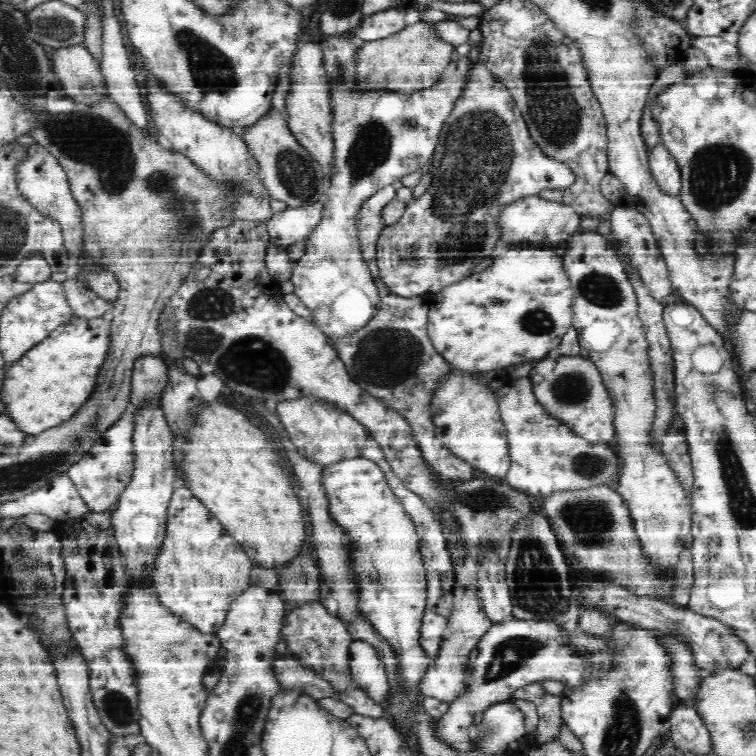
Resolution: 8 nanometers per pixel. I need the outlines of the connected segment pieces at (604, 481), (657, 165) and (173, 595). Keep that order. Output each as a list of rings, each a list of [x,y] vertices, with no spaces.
[[[529,377],[512,379],[497,391],[501,417],[507,428],[511,467],[505,476],[513,489],[545,500],[556,493],[615,487],[622,470],[614,442],[584,438],[563,419],[550,414],[533,391]]]
[[[656,145],[648,151],[648,166],[657,190],[666,197],[678,197],[682,176],[676,161],[662,145]]]
[[[180,487],[173,492],[168,507],[168,530],[164,538],[164,554],[160,554],[156,563],[156,578],[152,592],[168,612],[176,614],[180,620],[188,622],[192,628],[202,634],[217,634],[226,620],[231,604],[236,600],[242,590],[249,588],[250,570],[254,568],[252,560],[234,538],[222,528],[215,514],[193,493],[190,487]]]

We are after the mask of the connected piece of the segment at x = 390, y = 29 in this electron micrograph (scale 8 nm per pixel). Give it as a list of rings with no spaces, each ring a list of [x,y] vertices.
[[[394,8],[380,11],[363,20],[355,32],[365,42],[376,42],[390,38],[405,27],[404,12]]]

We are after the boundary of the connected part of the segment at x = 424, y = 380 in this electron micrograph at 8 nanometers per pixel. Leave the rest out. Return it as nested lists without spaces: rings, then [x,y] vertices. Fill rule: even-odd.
[[[398,184],[379,189],[372,196],[364,199],[364,202],[360,202],[356,214],[353,215],[358,244],[379,290],[382,308],[366,328],[346,340],[335,341],[335,346],[350,378],[368,394],[382,401],[389,409],[396,411],[400,417],[408,421],[408,428],[412,431],[412,440],[416,441],[416,446],[420,449],[420,458],[428,468],[429,476],[432,476],[432,484],[436,485],[436,489],[440,489],[440,498],[433,504],[433,510],[441,520],[446,538],[448,538],[447,548],[455,574],[455,570],[462,570],[462,566],[471,556],[469,550],[466,549],[466,542],[460,540],[464,538],[464,524],[460,523],[458,510],[455,510],[455,502],[451,502],[447,494],[451,493],[456,485],[468,484],[474,478],[474,470],[466,461],[452,456],[435,433],[429,399],[432,398],[436,378],[445,374],[448,365],[446,365],[447,360],[436,350],[434,343],[430,340],[427,330],[429,308],[426,301],[418,297],[406,298],[392,293],[390,287],[383,281],[379,263],[376,261],[379,258],[377,242],[387,227],[382,218],[383,208],[396,198],[398,192]]]

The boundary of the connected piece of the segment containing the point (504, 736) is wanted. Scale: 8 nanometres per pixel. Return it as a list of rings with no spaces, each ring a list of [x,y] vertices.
[[[514,700],[496,702],[487,708],[483,722],[483,750],[495,754],[508,754],[526,739],[524,712],[514,705]]]

